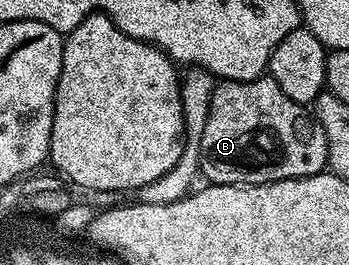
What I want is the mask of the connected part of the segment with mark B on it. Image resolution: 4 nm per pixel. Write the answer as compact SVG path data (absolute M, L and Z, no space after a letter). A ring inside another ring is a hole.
M267 75L255 81L224 81L210 99L210 115L200 140L200 173L214 185L265 185L271 181L309 177L325 172L328 144L322 127L305 106L294 103Z

